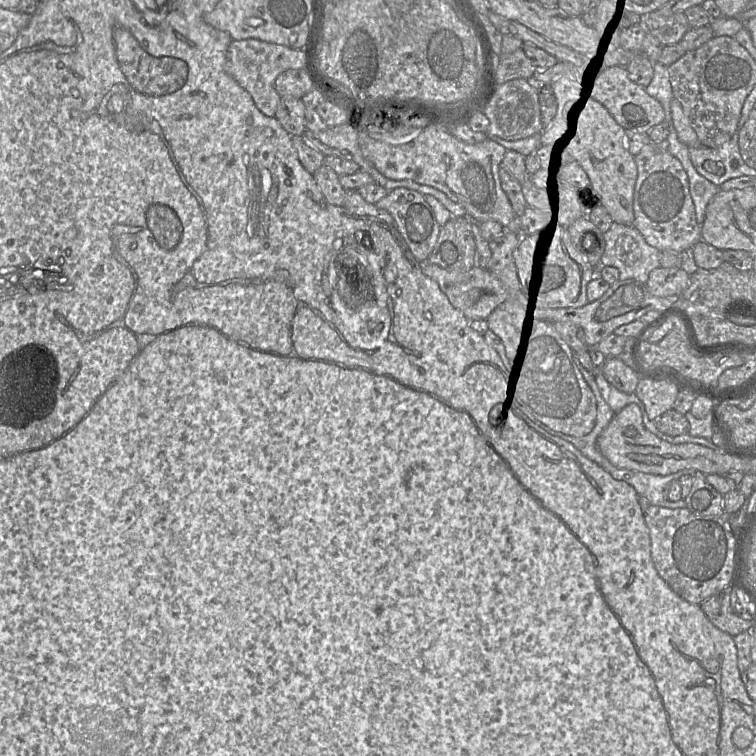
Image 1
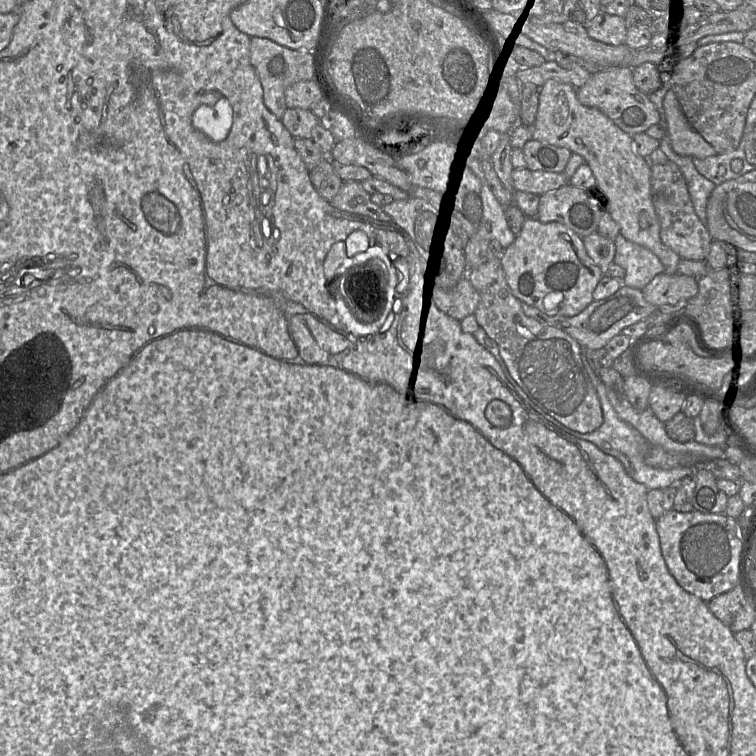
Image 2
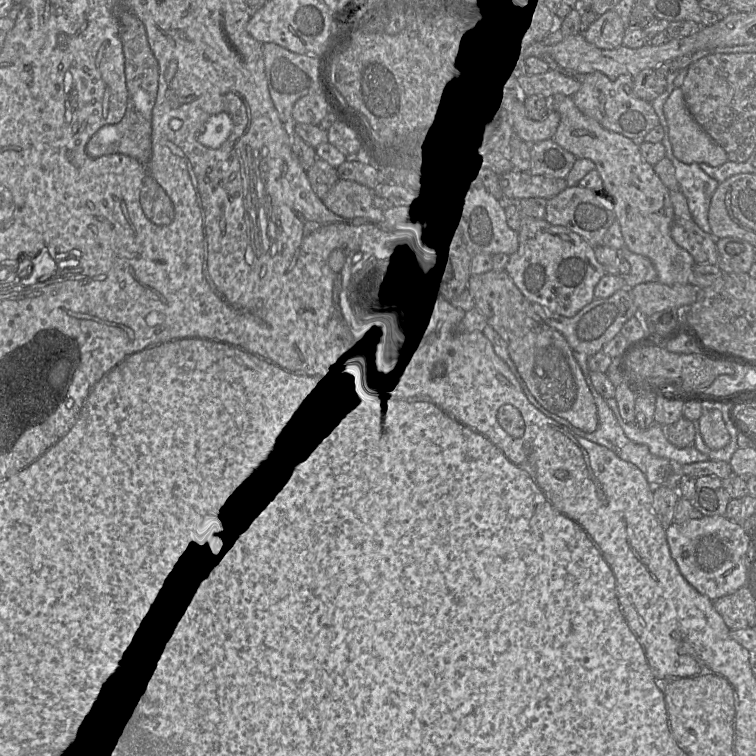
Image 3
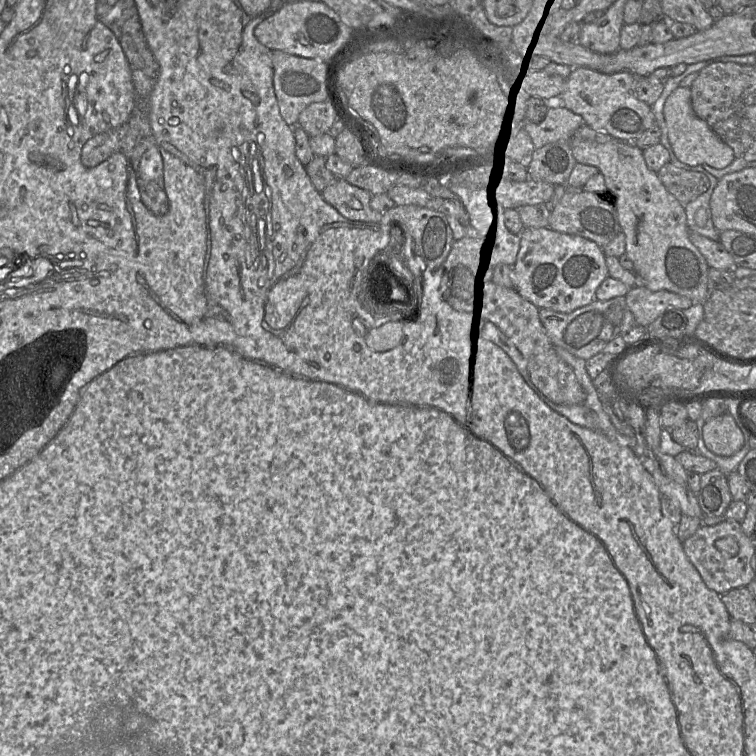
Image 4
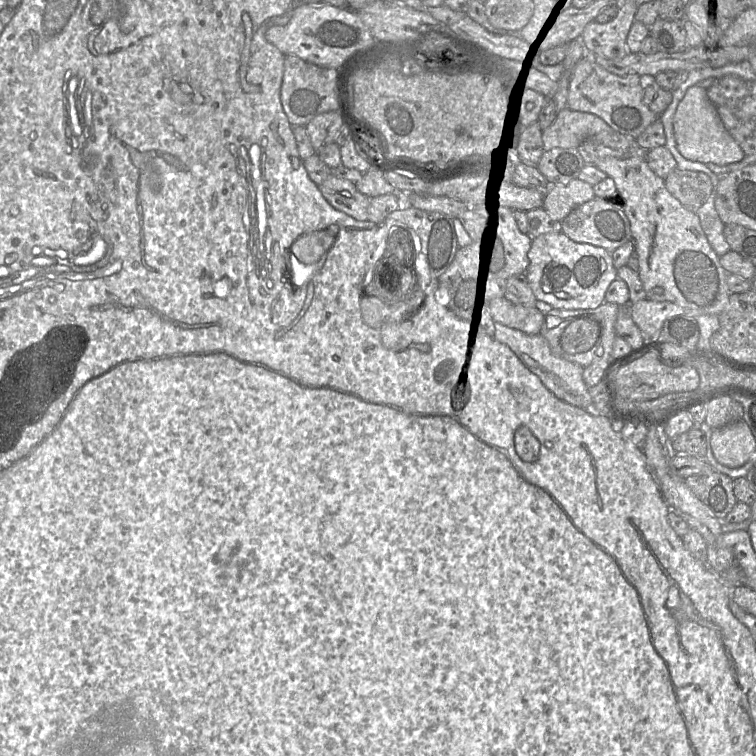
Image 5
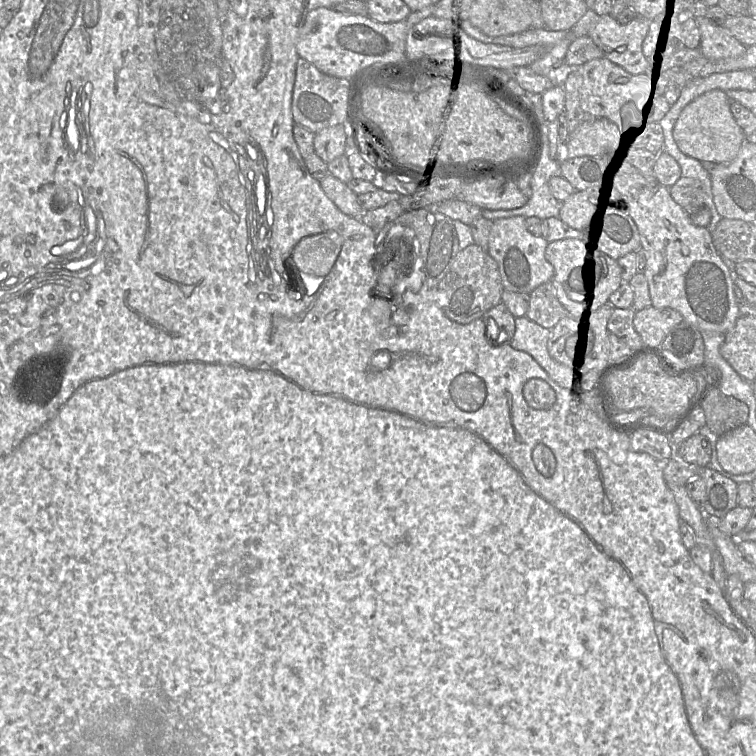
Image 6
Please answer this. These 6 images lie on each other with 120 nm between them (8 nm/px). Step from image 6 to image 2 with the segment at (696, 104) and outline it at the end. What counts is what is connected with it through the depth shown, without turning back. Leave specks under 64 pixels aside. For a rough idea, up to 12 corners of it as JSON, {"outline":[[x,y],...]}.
{"outline":[[672,90],[663,107],[674,152],[717,154],[690,123]]}

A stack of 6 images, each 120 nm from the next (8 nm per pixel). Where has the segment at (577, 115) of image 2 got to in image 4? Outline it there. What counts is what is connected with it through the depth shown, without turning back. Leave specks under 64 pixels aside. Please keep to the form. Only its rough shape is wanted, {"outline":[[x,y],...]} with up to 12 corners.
{"outline":[[617,139],[569,144],[616,195],[643,286],[704,303],[709,266],[684,207]]}

